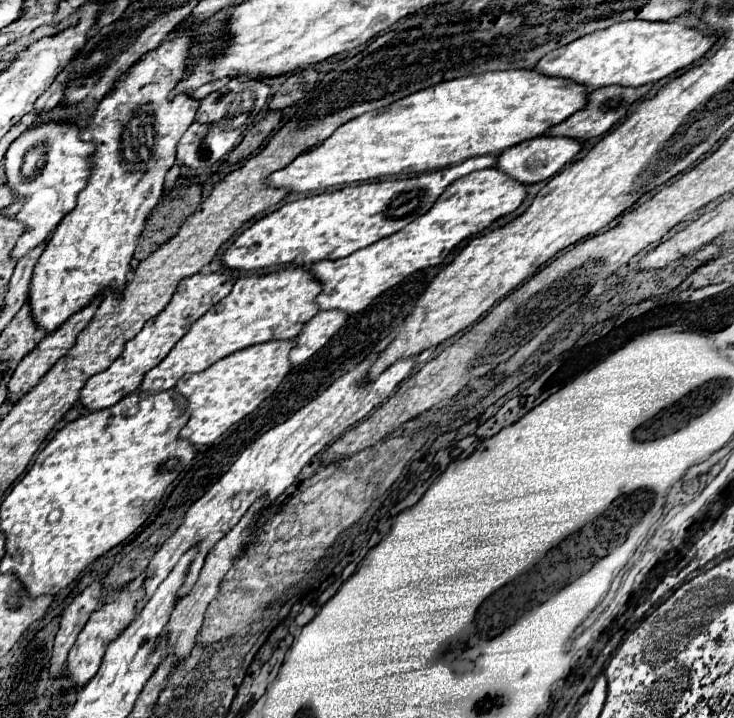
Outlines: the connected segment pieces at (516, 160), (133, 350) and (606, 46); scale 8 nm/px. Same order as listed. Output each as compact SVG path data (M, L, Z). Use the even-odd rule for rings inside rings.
M534 137L528 141L522 141L518 145L512 145L508 149L504 149L498 155L498 163L496 169L510 175L512 179L520 181L520 183L536 183L536 181L544 181L552 175L556 175L562 165L566 165L568 161L574 159L574 155L580 151L582 143L576 139L566 139L566 137Z
M196 273L192 277L184 277L178 283L178 289L172 295L172 301L166 305L166 309L160 311L156 317L152 317L132 341L126 341L124 351L106 371L96 373L94 377L86 381L86 385L80 389L80 403L90 411L98 411L118 403L124 395L136 391L144 373L152 369L154 365L158 365L164 353L170 353L176 341L192 327L192 321L202 317L216 301L226 297L232 285L234 285L234 279L222 273L208 273L208 275Z
M624 21L616 23L604 31L584 35L552 53L544 55L532 71L548 77L564 77L588 89L622 85L622 87L642 87L654 83L678 69L684 69L698 61L712 45L714 37L698 33L682 23L674 21Z

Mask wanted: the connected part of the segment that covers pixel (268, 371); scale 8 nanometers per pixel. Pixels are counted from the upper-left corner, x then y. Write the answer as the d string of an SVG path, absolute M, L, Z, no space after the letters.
M270 341L260 345L250 345L246 349L240 349L208 369L192 375L184 375L176 381L176 391L184 393L188 399L190 419L180 429L180 439L190 441L194 447L214 443L222 433L227 432L236 421L244 419L268 393L276 391L276 385L280 385L282 377L290 371L288 351L292 349L292 341Z

